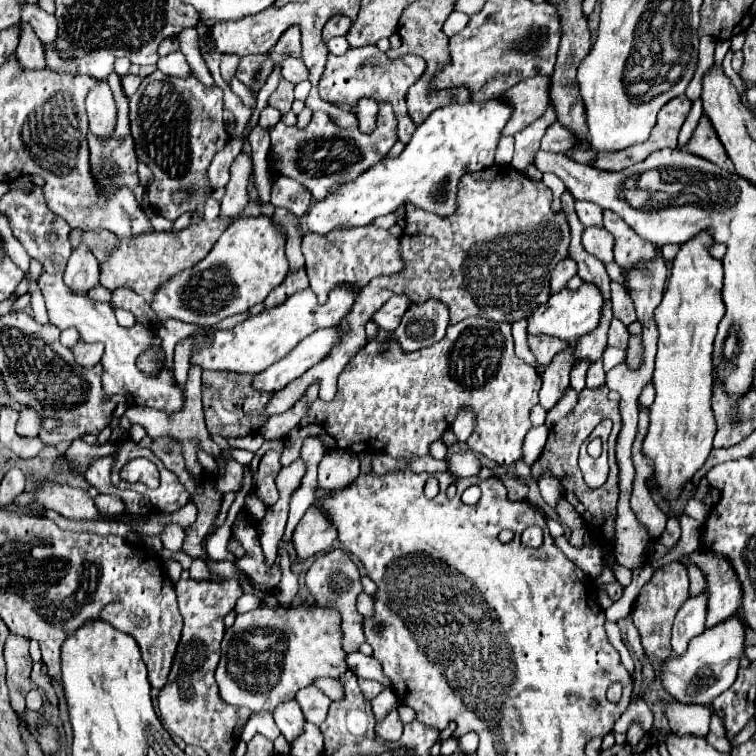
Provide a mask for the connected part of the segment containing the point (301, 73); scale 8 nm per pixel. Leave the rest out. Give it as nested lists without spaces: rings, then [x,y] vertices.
[[[287,58],[283,64],[281,64],[281,74],[285,80],[293,82],[293,84],[299,84],[303,80],[309,78],[309,70],[305,68],[305,64],[299,60],[299,58]]]

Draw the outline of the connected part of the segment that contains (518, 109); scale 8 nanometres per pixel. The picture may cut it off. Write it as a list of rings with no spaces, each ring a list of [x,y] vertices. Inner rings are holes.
[[[531,76],[509,88],[503,98],[513,102],[513,116],[505,126],[503,136],[513,136],[537,118],[541,118],[551,102],[551,76]]]

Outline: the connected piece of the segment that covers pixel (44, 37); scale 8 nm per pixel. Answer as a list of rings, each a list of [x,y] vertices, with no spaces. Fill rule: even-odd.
[[[23,2],[21,4],[21,22],[29,24],[41,42],[53,42],[57,34],[57,20],[53,14],[47,14],[41,6]]]

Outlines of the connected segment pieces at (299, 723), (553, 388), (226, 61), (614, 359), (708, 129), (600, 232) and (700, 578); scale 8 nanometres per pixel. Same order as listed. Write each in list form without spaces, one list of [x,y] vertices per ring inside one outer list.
[[[289,700],[289,702],[281,704],[281,706],[277,706],[273,716],[275,716],[277,728],[287,738],[289,744],[293,744],[303,734],[305,716],[303,716],[303,712],[301,712],[301,708],[299,708],[299,704],[295,700]]]
[[[569,344],[551,360],[551,364],[541,374],[543,386],[539,390],[539,404],[545,410],[549,410],[557,402],[557,396],[561,396],[561,392],[565,392],[565,388],[569,386],[569,372],[573,368],[573,356],[575,356],[575,344]]]
[[[221,54],[221,76],[225,78],[225,82],[229,82],[229,78],[235,74],[239,60],[241,58],[237,54]]]
[[[607,346],[605,356],[603,356],[605,372],[607,372],[607,370],[611,370],[613,366],[621,364],[621,360],[625,360],[625,350],[621,350],[621,348],[613,348],[613,346]]]
[[[701,116],[699,126],[695,128],[695,132],[687,144],[687,150],[695,156],[701,156],[701,158],[717,164],[719,168],[723,168],[727,172],[735,172],[735,166],[733,166],[731,158],[727,156],[721,140],[707,116]]]
[[[585,228],[583,244],[585,244],[585,250],[595,258],[599,258],[603,264],[613,262],[615,238],[605,228]]]
[[[685,564],[689,578],[691,578],[691,594],[693,592],[701,592],[701,588],[705,588],[705,576],[701,574],[701,570],[697,570],[695,564]]]

